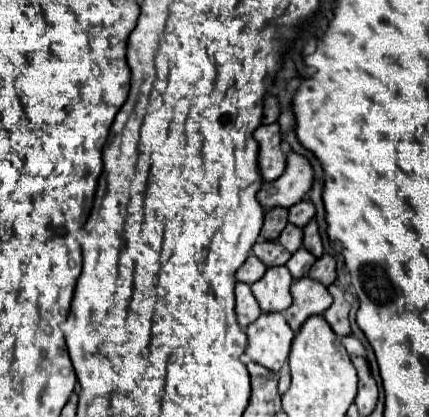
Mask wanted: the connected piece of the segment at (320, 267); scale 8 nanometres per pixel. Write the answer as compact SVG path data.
M324 254L322 258L318 258L314 262L314 266L310 268L308 276L318 280L318 282L322 282L324 286L334 284L334 280L336 280L336 260L330 254Z

